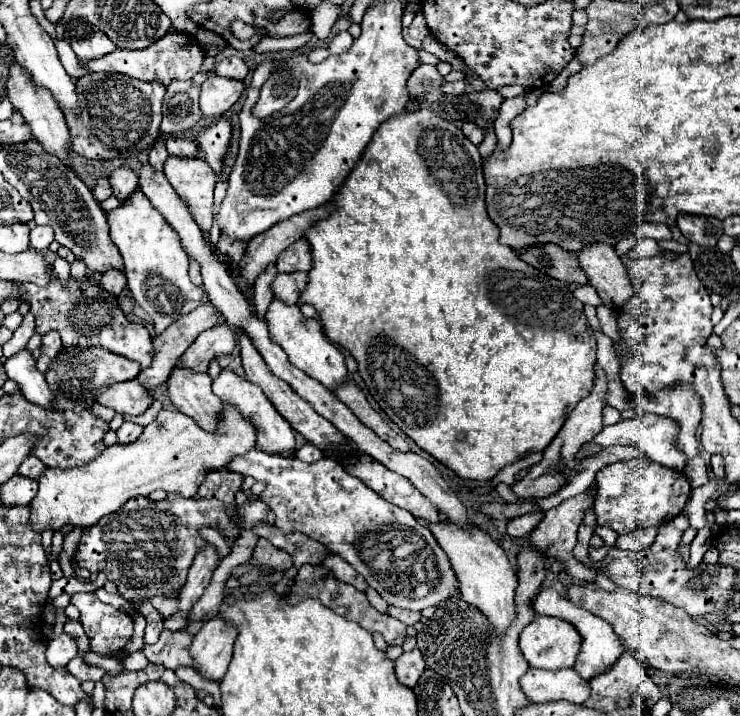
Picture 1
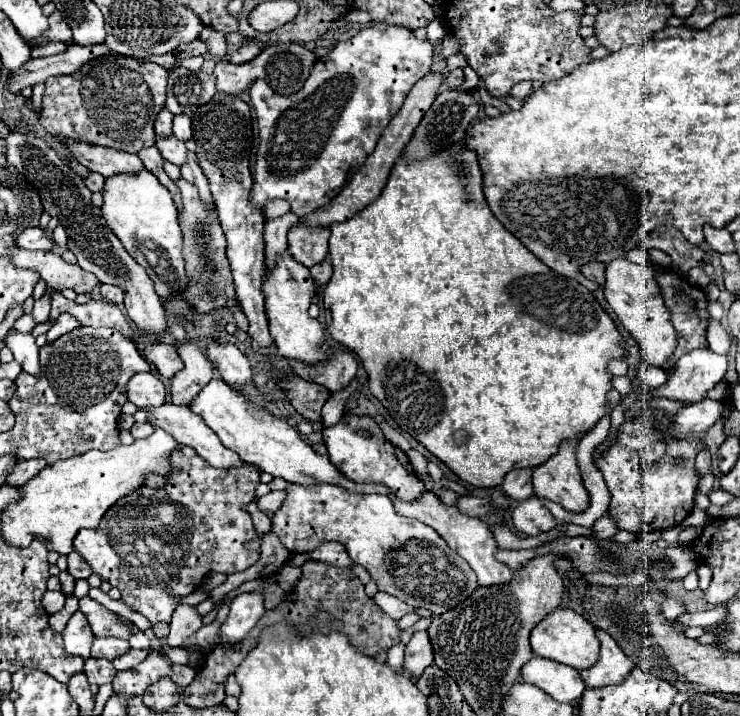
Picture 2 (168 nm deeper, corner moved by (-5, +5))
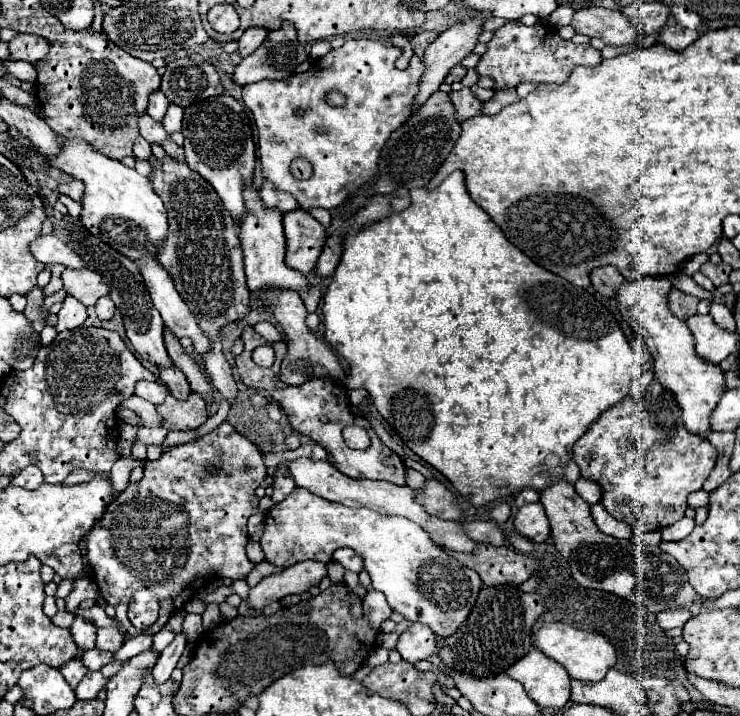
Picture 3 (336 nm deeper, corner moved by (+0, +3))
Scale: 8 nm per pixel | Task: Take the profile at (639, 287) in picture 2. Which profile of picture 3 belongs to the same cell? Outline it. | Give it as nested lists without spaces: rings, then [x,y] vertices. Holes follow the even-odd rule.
[[[643,276],[637,280],[625,280],[617,292],[617,308],[621,316],[637,330],[637,334],[647,342],[647,348],[653,356],[653,372],[659,384],[673,394],[677,400],[677,408],[681,412],[681,420],[689,432],[707,436],[709,434],[709,412],[719,402],[723,388],[723,370],[715,364],[709,364],[695,354],[695,340],[683,320],[669,312],[669,290],[671,282],[663,276]]]

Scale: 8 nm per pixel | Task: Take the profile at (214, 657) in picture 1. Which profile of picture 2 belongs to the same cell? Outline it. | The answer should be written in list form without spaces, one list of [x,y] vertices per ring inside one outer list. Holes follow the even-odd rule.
[[[262,590],[238,594],[230,604],[230,614],[222,624],[222,636],[230,638],[232,642],[242,640],[254,624],[264,614],[264,594]]]

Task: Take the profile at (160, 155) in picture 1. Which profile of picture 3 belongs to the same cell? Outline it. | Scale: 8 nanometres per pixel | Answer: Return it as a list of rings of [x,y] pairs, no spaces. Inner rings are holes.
[[[153,92],[151,96],[149,96],[149,108],[147,108],[147,114],[153,118],[153,120],[157,120],[157,122],[161,122],[163,120],[163,116],[165,116],[165,112],[167,112],[167,106],[169,106],[169,100],[163,96],[163,92]]]

